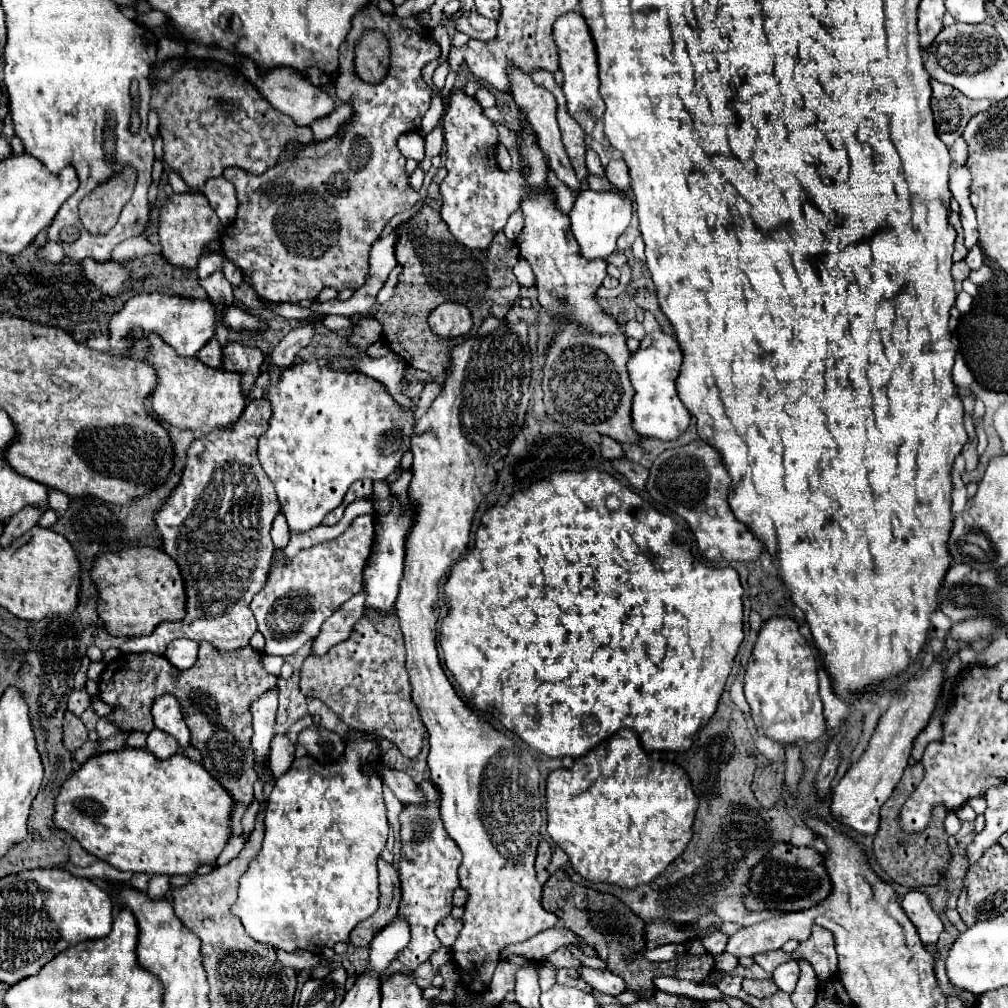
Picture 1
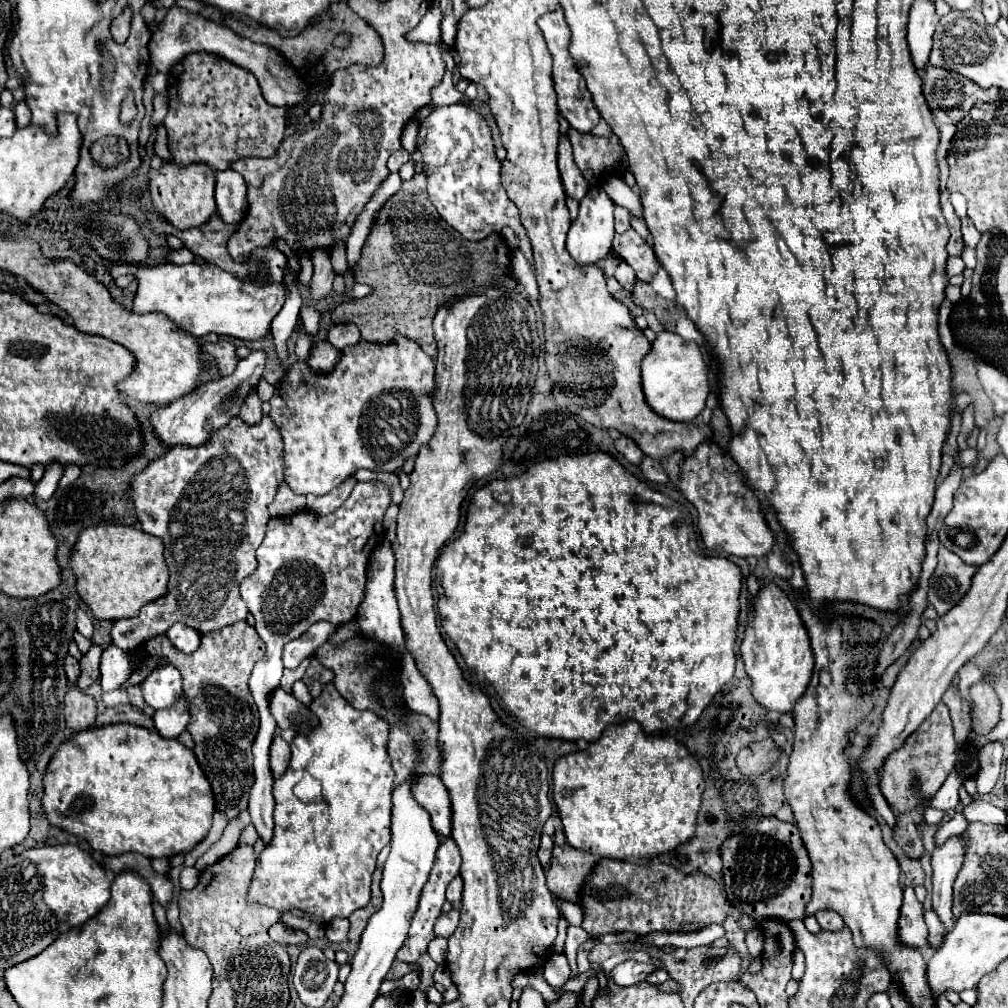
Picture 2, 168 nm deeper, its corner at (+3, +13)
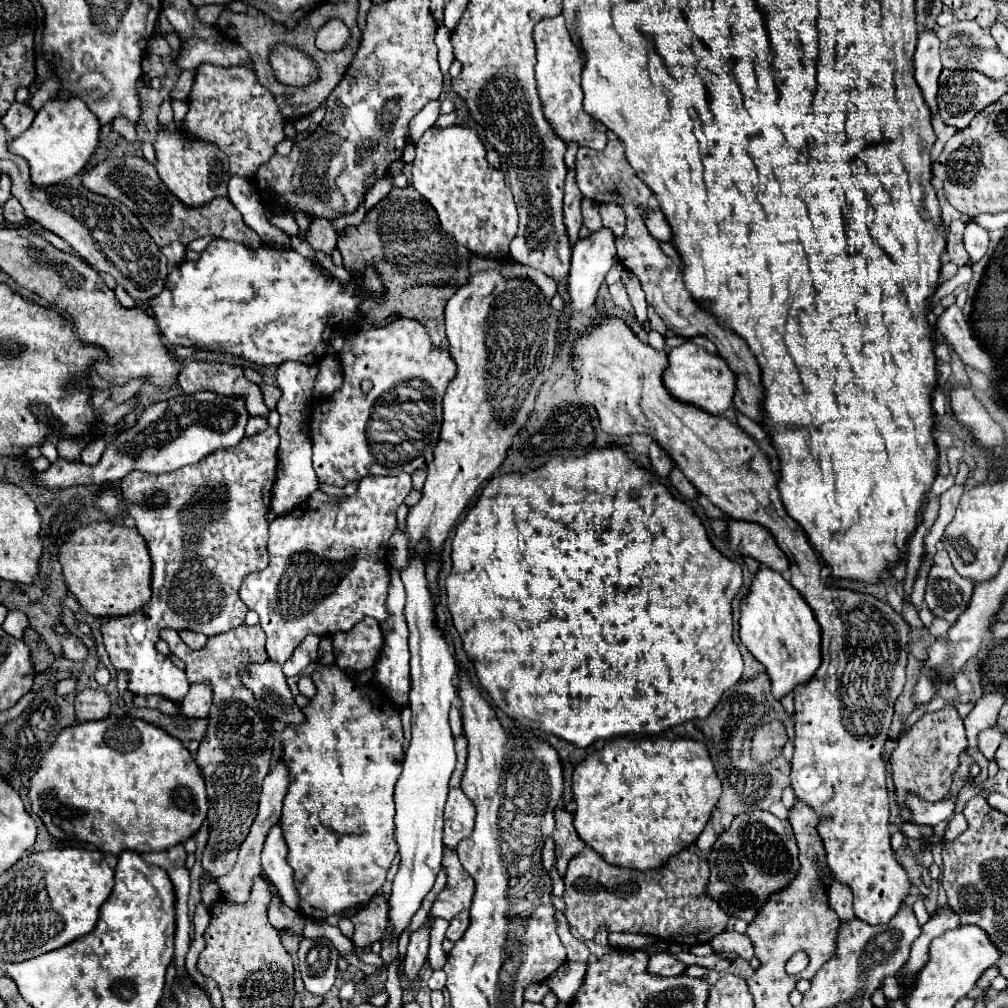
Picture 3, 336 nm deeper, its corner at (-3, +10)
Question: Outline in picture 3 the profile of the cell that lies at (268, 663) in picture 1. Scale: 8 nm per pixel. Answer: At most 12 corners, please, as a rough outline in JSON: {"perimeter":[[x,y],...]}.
{"perimeter":[[307,636],[283,664],[283,674],[299,676],[317,658],[321,636]]}

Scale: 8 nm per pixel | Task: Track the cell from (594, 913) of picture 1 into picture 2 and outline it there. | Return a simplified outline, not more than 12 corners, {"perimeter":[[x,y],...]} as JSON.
{"perimeter":[[555,831],[547,887],[577,903],[577,885],[595,867],[595,857],[567,845]]}

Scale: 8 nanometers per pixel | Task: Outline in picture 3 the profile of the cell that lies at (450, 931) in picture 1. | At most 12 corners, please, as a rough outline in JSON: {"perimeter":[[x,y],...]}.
{"perimeter":[[469,912],[451,920],[445,938],[457,942],[469,926]]}

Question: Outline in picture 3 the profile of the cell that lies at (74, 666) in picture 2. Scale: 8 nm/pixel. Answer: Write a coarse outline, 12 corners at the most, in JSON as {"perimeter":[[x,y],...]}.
{"perimeter":[[63,638],[63,656],[83,662],[89,648],[75,638]]}

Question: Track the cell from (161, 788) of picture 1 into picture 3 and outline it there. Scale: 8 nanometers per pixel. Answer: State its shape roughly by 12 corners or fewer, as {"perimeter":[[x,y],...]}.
{"perimeter":[[129,716],[31,778],[53,838],[165,852],[209,810],[189,750]]}

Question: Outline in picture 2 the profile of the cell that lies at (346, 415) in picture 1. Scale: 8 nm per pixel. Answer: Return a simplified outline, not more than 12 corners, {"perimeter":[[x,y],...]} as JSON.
{"perimeter":[[409,337],[305,361],[271,417],[285,481],[325,495],[399,473],[437,427],[435,361]]}

